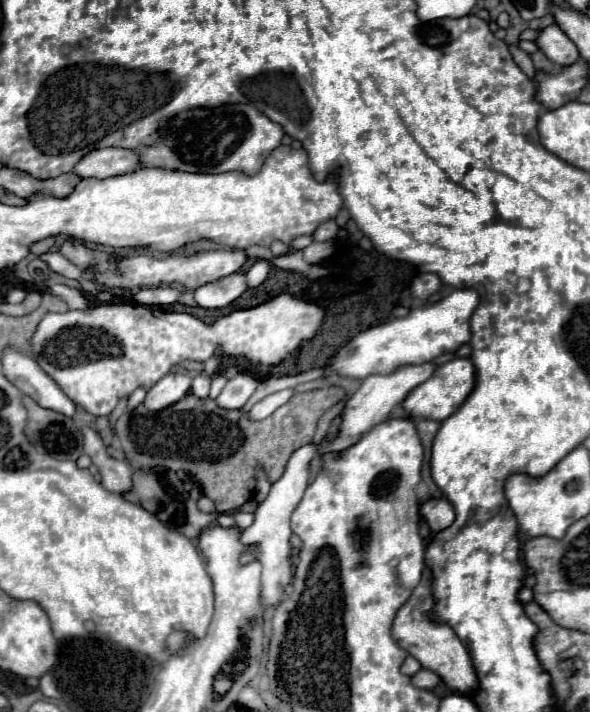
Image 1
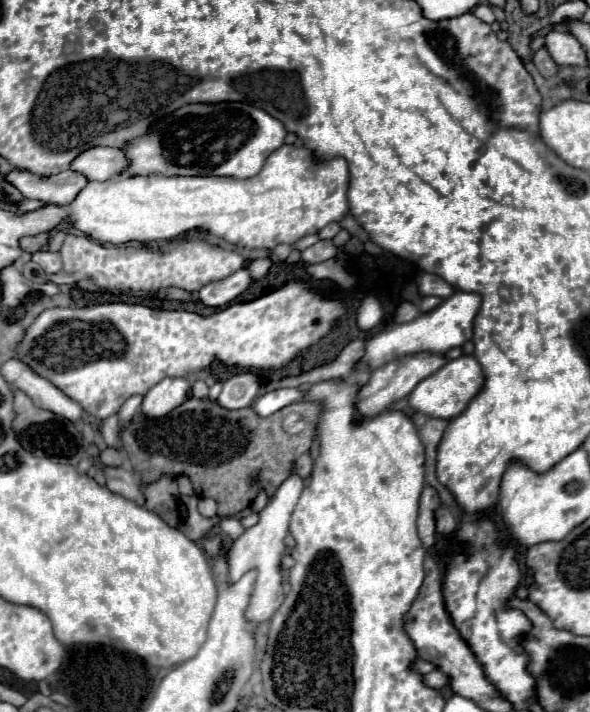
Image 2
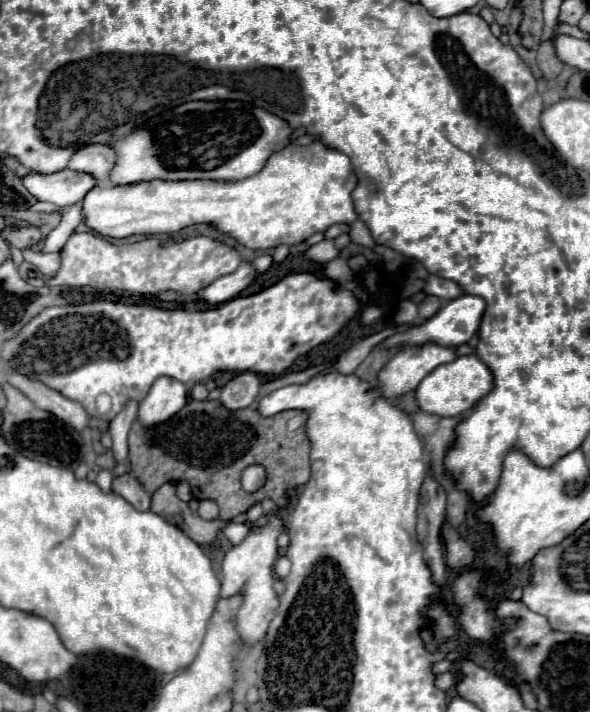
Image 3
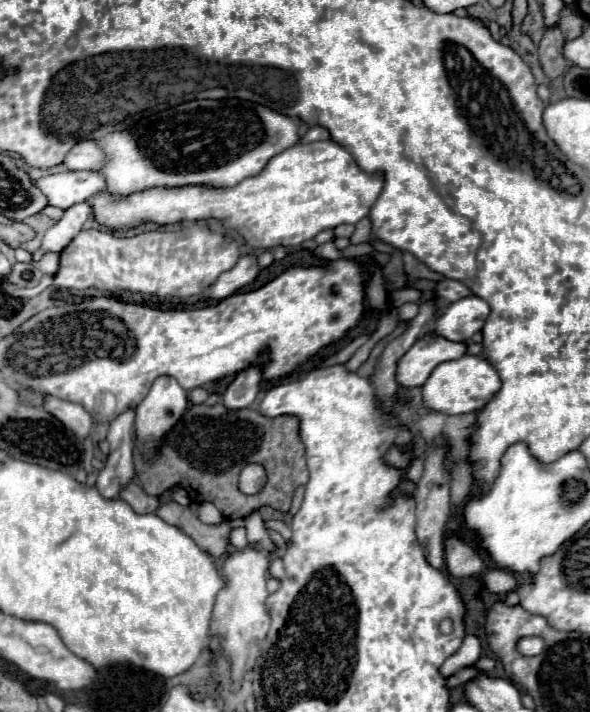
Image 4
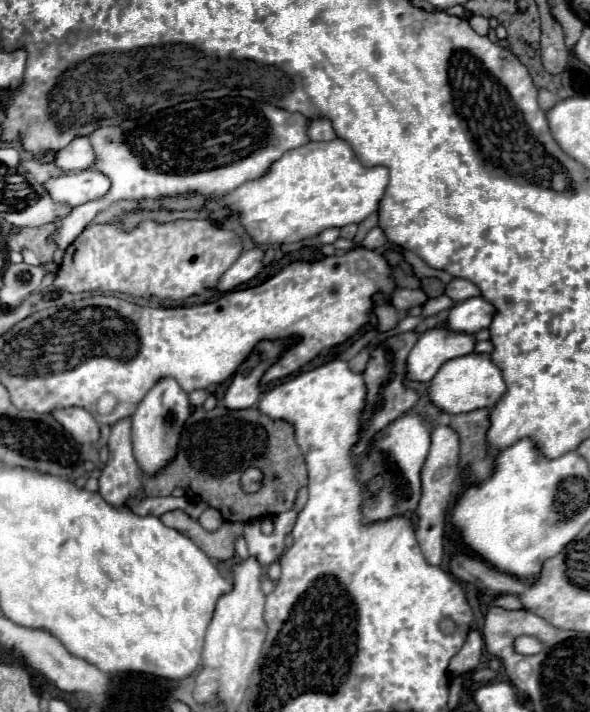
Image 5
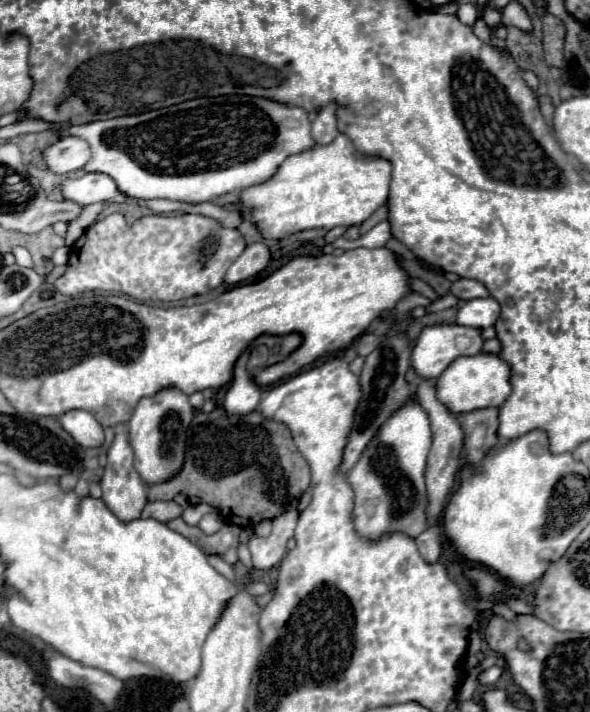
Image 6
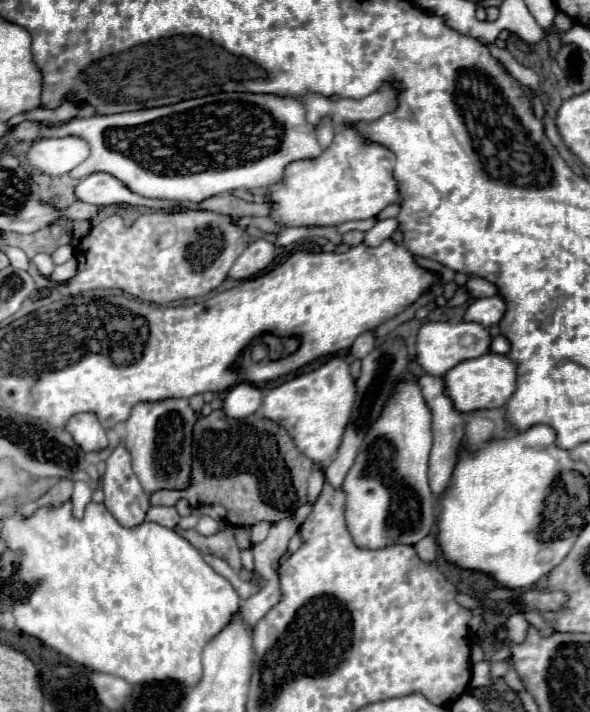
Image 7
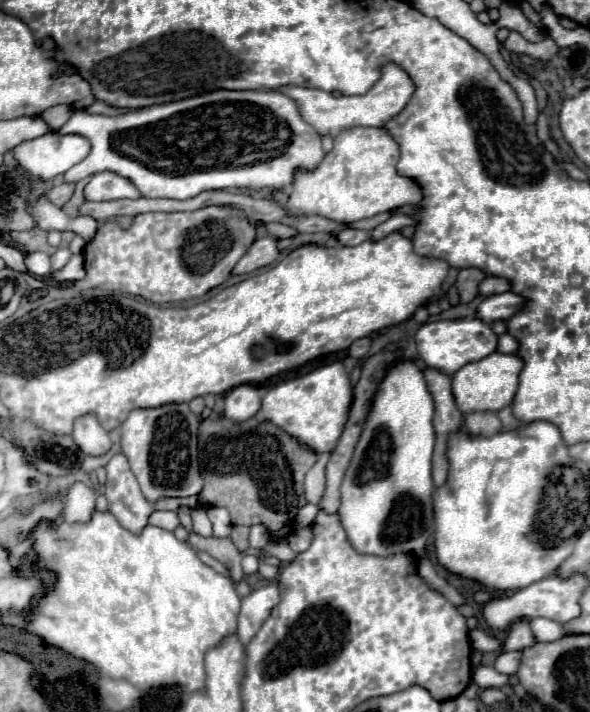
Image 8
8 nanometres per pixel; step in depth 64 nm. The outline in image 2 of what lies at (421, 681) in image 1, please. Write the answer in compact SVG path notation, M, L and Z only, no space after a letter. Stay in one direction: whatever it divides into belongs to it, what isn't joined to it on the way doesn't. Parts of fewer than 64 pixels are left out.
M432 670L432 672L428 672L428 674L422 676L422 682L426 686L430 686L430 688L442 688L442 686L448 684L448 676L442 674L440 670Z

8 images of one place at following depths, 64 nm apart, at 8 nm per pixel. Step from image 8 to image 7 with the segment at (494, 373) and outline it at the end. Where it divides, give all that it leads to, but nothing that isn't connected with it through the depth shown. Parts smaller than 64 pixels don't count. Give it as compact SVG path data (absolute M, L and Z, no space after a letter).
M486 352L474 360L458 362L450 372L444 374L446 396L450 396L454 408L458 412L474 412L484 408L500 408L504 406L516 388L516 366L502 354Z

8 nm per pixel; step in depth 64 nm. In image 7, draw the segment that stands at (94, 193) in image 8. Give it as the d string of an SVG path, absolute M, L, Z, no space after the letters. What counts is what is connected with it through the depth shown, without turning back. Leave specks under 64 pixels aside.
M96 172L90 174L86 178L82 178L76 188L74 188L74 196L80 202L88 202L88 204L98 204L98 206L110 206L110 204L132 204L132 206L146 206L152 210L164 210L164 208L190 208L194 210L194 204L186 204L186 202L170 202L170 200L148 200L142 198L134 192L130 192L118 178L104 174L104 172Z

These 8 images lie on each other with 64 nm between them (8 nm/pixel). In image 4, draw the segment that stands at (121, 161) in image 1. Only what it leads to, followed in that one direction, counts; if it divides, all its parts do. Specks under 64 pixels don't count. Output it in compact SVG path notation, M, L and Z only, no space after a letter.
M92 140L78 142L68 152L68 156L64 160L64 166L68 170L94 170L94 172L102 172L104 164L106 164L106 156L98 148L98 144L92 142Z

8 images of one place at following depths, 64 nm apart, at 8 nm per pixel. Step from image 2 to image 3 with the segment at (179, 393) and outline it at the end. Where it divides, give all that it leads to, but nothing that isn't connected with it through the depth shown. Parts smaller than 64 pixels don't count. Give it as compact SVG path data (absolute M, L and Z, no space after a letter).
M162 376L152 384L148 396L140 402L138 420L142 426L156 426L160 422L170 420L186 402L188 402L186 384Z

